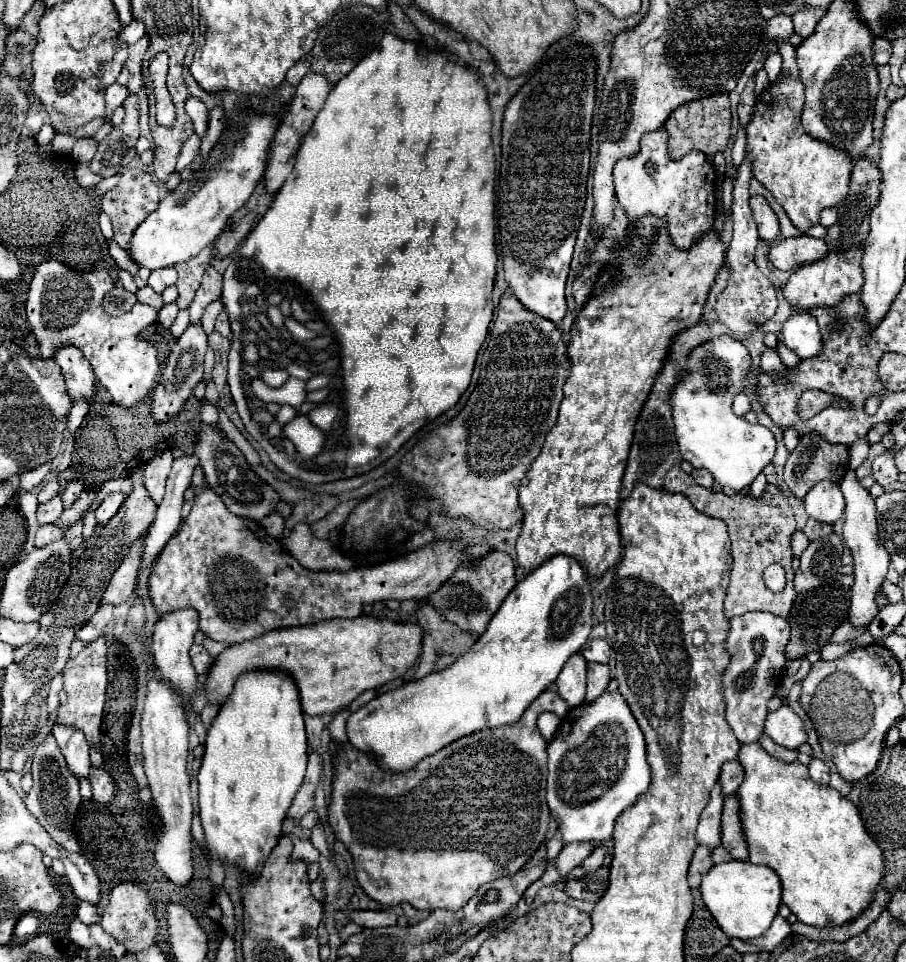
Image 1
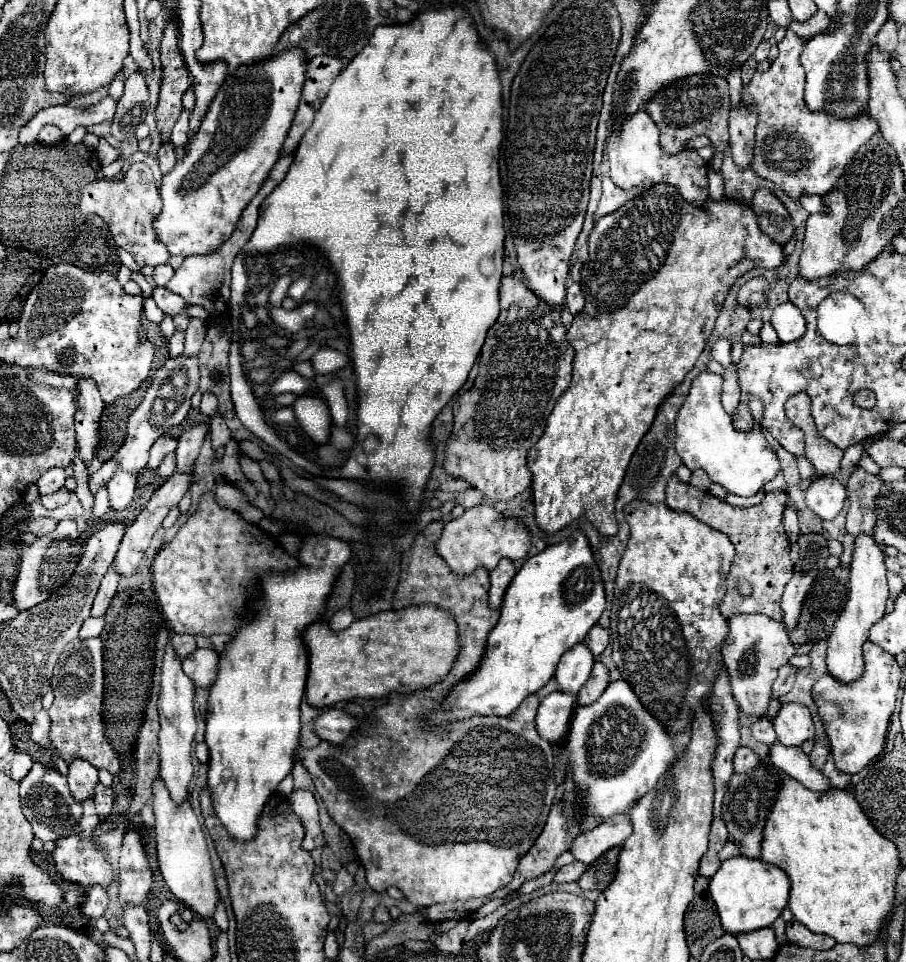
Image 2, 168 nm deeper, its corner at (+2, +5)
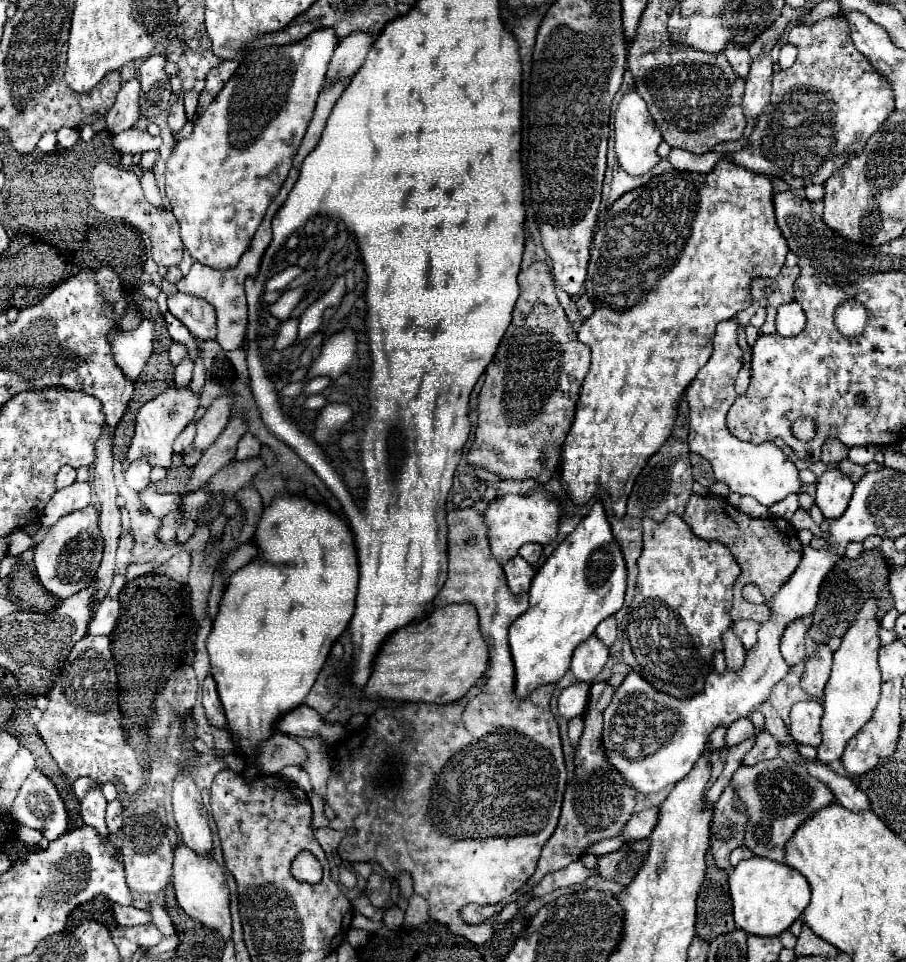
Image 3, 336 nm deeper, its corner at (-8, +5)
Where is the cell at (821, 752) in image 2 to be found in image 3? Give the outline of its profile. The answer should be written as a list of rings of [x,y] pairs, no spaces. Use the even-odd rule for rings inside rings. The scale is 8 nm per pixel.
[[[875,599],[865,601],[855,623],[843,635],[841,647],[833,655],[833,671],[825,685],[825,697],[823,697],[825,701],[823,703],[825,713],[821,719],[823,741],[817,747],[817,759],[823,763],[841,759],[847,741],[855,733],[859,733],[859,729],[871,719],[871,713],[875,711],[875,705],[879,701],[879,691],[881,691],[881,673],[877,665],[879,621],[875,613],[877,613],[877,601]]]

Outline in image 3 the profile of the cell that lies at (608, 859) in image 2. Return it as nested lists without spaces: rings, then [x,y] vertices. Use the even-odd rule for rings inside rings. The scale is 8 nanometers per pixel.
[[[639,839],[639,841],[627,843],[625,847],[621,847],[615,853],[601,855],[597,873],[603,879],[613,879],[621,885],[629,885],[635,879],[637,869],[647,861],[649,847],[651,847],[649,839]],[[637,863],[639,863],[639,867],[637,867]]]

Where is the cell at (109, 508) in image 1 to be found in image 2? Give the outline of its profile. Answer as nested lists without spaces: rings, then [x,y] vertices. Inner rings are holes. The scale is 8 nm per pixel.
[[[115,473],[107,483],[109,507],[115,511],[123,511],[131,505],[133,493],[137,487],[137,475],[133,473]]]

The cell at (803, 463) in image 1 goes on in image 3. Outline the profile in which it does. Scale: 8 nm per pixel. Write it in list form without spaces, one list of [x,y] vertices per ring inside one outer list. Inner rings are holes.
[[[827,439],[823,443],[821,461],[827,463],[827,465],[837,465],[843,459],[847,459],[847,447],[841,441],[837,441],[837,439]]]

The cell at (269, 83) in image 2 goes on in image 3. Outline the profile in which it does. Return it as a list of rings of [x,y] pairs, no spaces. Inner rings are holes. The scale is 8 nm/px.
[[[321,29],[299,45],[249,51],[223,91],[195,121],[193,133],[175,143],[167,161],[165,189],[181,225],[183,245],[199,263],[231,269],[247,251],[267,207],[287,179],[337,43],[331,29]]]

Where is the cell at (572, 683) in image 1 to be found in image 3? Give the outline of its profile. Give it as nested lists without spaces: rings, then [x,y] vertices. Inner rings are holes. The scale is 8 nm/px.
[[[591,635],[587,641],[577,645],[573,659],[571,659],[571,673],[579,681],[589,683],[603,671],[607,659],[609,659],[607,645],[603,645],[603,641],[599,641],[595,635]]]

